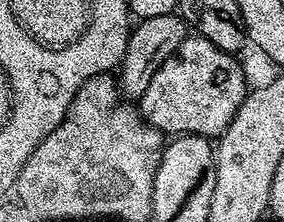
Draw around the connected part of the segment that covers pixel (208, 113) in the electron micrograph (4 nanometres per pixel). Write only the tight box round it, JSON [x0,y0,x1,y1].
[140,36,248,139]

